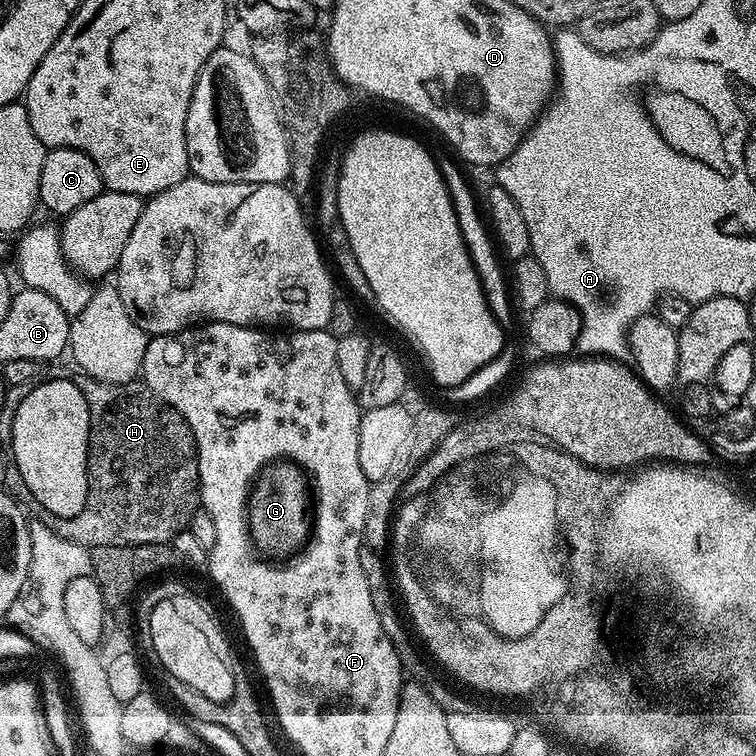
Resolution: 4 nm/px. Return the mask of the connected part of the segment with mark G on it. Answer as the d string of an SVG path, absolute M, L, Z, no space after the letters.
M276 462L267 469L266 475L255 485L255 487L253 487L248 498L248 530L252 533L253 544L255 544L257 549L268 558L288 558L293 554L299 553L301 549L307 545L310 539L310 480L306 475L305 469L291 462Z

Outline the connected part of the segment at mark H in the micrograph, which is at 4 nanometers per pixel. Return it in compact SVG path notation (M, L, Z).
M83 374L77 375L75 381L86 398L86 406L90 414L90 426L88 427L88 493L86 494L86 506L82 506L79 517L71 520L57 519L52 524L54 534L58 534L58 538L66 538L66 542L74 542L89 550L98 546L114 546L115 544L168 544L179 532L187 529L190 518L196 513L197 508L201 507L196 439L192 436L190 426L184 421L177 408L171 408L165 400L158 398L158 394L154 394L154 390L150 390L147 384L143 382L111 384Z

